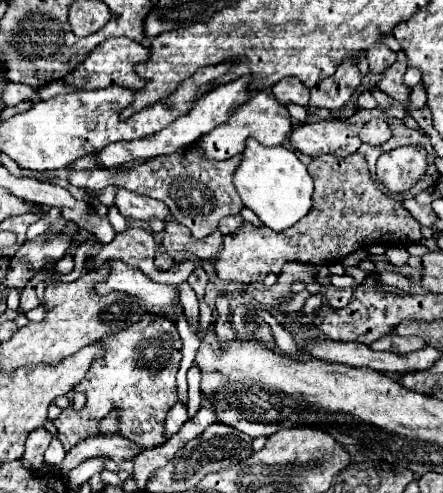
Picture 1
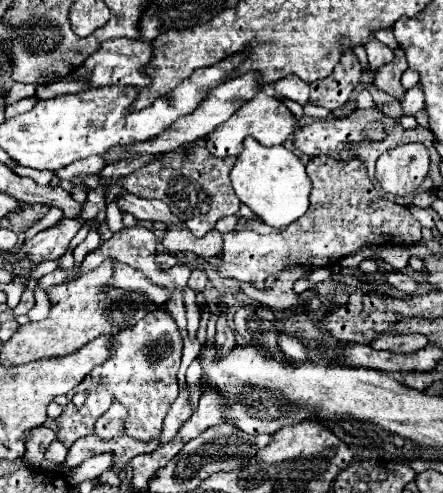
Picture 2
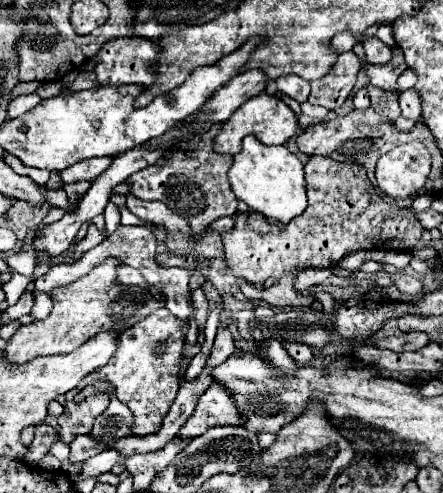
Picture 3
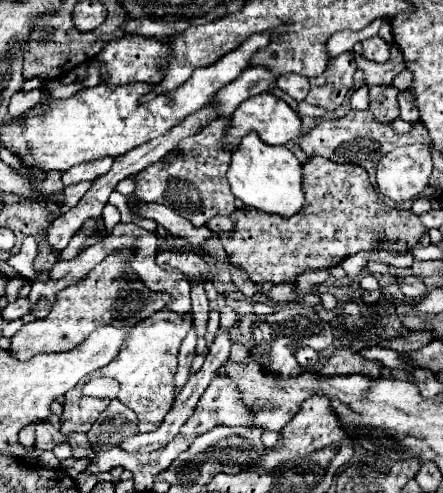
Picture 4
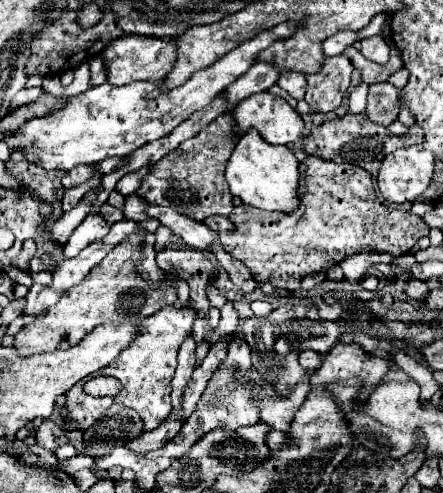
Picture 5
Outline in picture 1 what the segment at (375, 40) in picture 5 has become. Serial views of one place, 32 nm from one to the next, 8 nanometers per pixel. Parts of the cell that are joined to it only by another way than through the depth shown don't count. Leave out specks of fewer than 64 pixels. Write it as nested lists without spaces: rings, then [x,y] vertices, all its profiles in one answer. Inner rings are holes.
[[[376,44],[376,48],[372,48],[372,52],[366,52],[366,54],[368,54],[370,72],[374,74],[380,74],[386,66],[390,66],[396,60],[396,54],[390,48],[386,48],[384,44]]]

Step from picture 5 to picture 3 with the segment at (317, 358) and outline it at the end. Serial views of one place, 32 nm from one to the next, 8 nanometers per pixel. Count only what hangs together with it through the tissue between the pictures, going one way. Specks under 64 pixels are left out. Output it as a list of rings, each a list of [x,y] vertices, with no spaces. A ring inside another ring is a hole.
[[[284,342],[284,348],[286,350],[292,350],[292,358],[298,362],[298,366],[306,366],[306,364],[312,364],[316,360],[312,348],[304,346],[304,344],[298,344],[298,342]]]

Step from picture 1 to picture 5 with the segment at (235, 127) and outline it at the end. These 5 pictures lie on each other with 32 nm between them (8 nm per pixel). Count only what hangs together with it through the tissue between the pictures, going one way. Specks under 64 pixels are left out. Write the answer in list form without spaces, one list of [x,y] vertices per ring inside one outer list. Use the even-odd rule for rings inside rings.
[[[258,92],[242,100],[234,110],[238,132],[256,128],[270,144],[292,144],[304,136],[302,116],[280,96]]]

